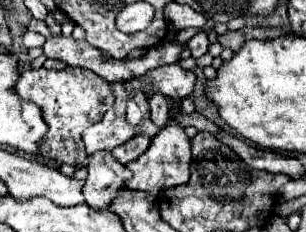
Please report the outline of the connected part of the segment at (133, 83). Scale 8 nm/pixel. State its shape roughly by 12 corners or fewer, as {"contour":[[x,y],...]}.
{"contour":[[168,64],[132,78],[134,92],[148,84],[168,98],[184,98],[194,90],[196,74]]}

